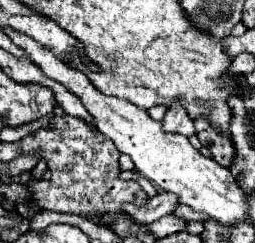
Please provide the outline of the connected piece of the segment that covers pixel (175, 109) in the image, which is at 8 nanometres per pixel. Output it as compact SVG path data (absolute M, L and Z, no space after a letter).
M181 102L171 104L171 108L167 108L165 118L163 118L163 130L173 132L173 134L185 134L185 136L193 136L195 134L193 120L189 118L189 114L183 108Z

